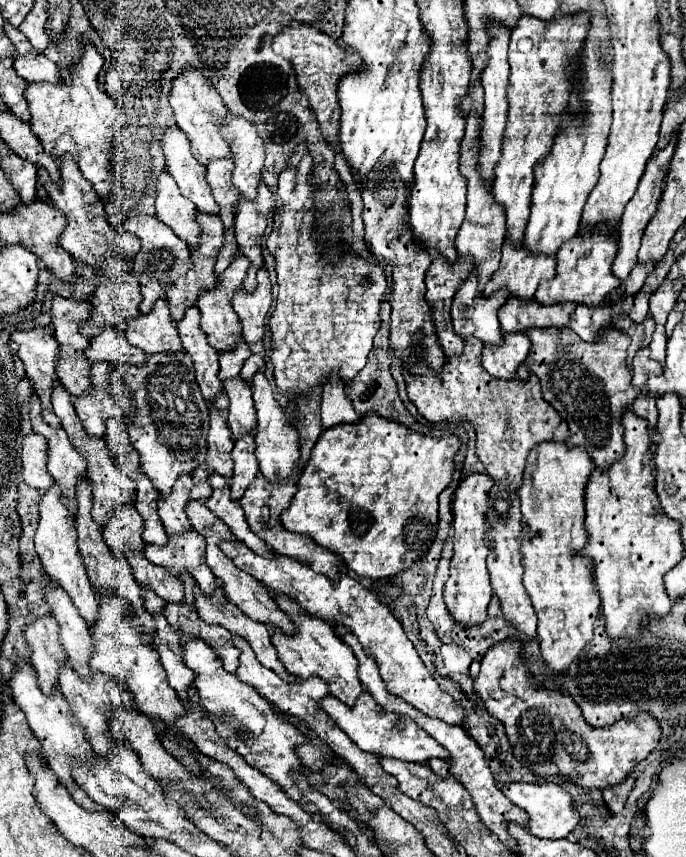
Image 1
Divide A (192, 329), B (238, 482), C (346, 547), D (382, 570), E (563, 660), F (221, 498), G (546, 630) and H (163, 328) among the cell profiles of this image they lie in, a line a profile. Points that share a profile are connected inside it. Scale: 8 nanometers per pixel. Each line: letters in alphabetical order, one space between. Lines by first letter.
A
B
C D
E G
F
H

